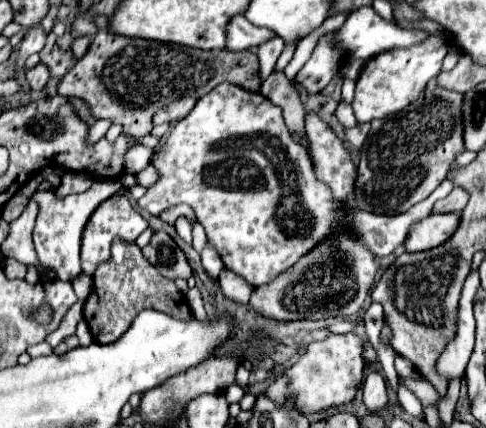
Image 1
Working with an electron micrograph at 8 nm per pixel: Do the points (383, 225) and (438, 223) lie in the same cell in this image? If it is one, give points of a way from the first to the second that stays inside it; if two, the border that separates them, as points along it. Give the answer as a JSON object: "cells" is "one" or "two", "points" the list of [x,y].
{"cells":"two","points":[[404,247],[414,224],[425,220],[433,213]]}

